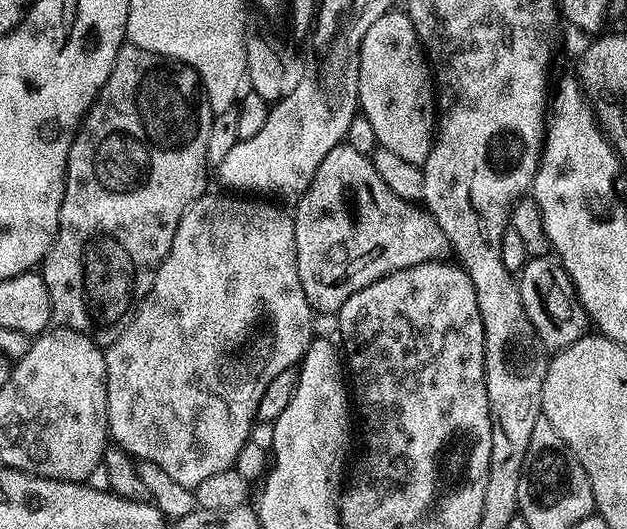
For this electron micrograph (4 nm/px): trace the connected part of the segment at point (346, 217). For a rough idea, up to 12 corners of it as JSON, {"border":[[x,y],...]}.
{"border":[[354,145],[293,211],[315,313],[418,263],[445,233]]}

